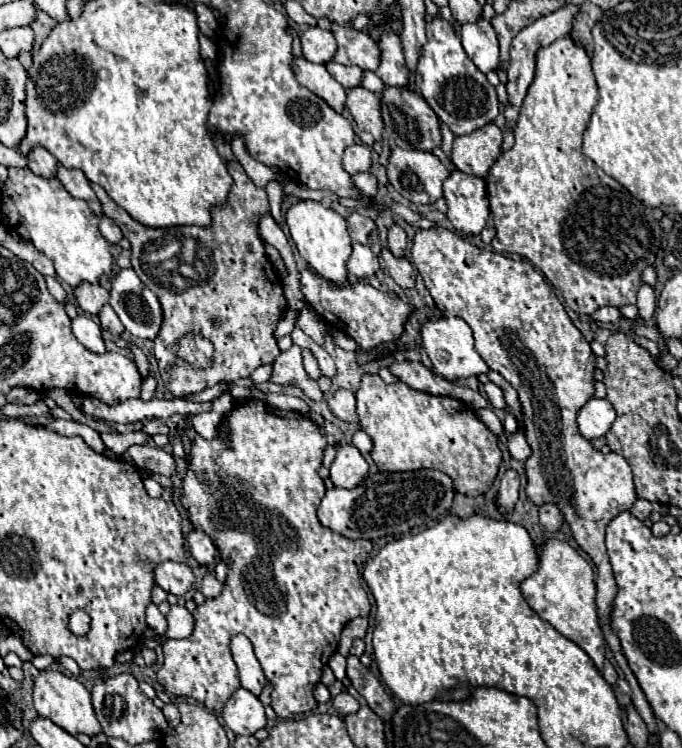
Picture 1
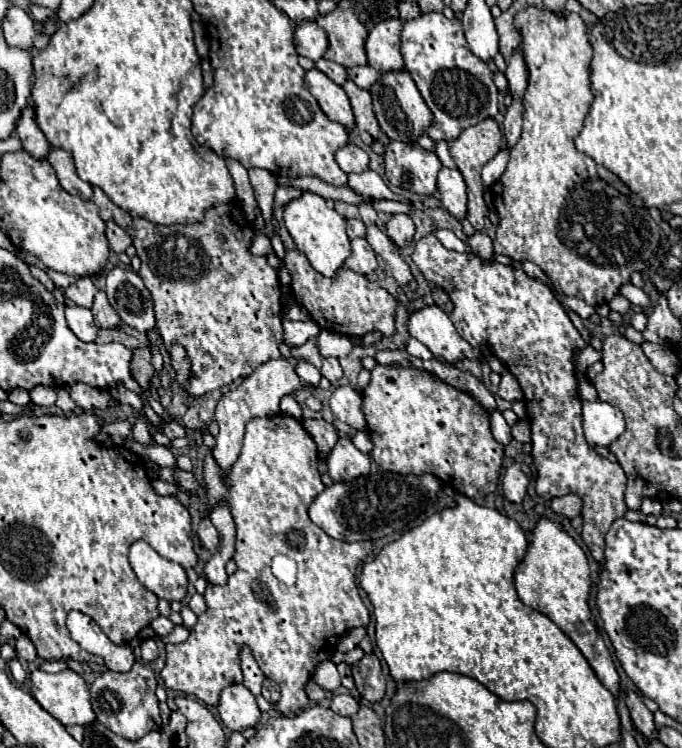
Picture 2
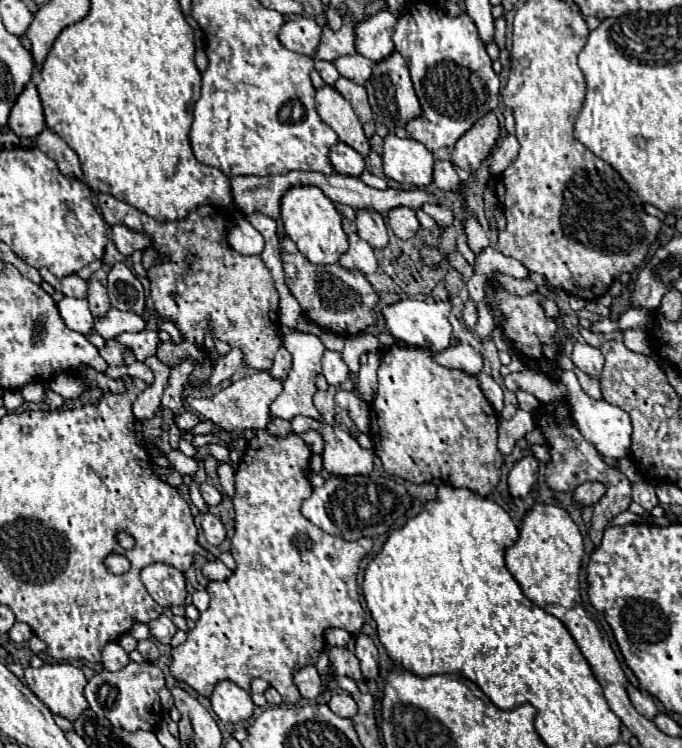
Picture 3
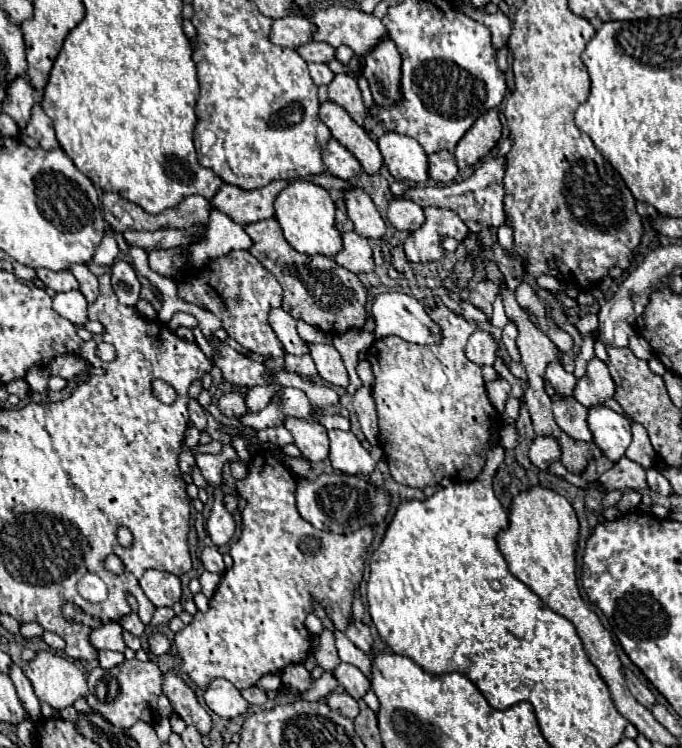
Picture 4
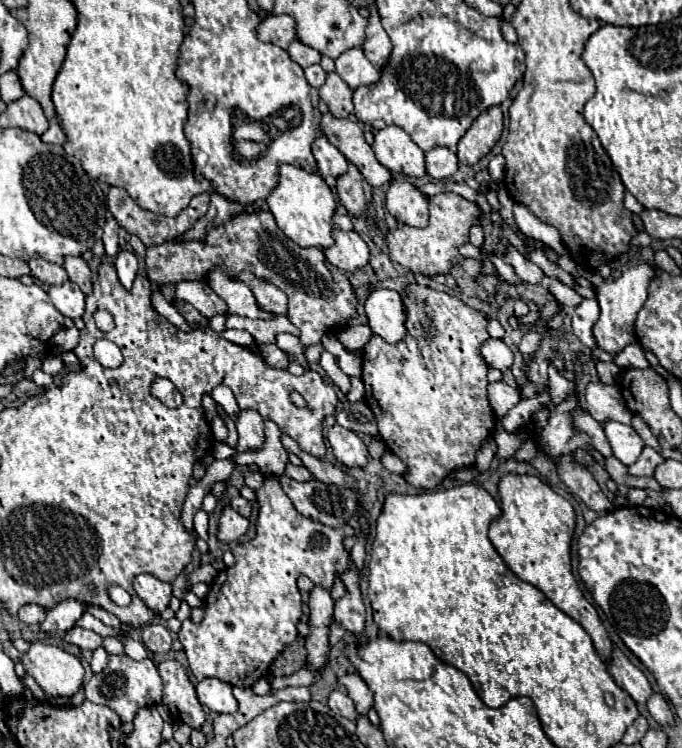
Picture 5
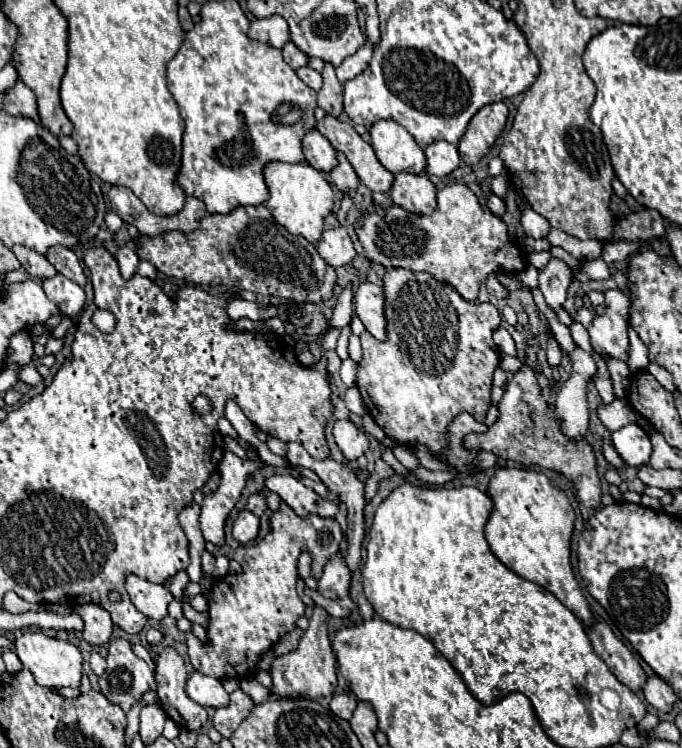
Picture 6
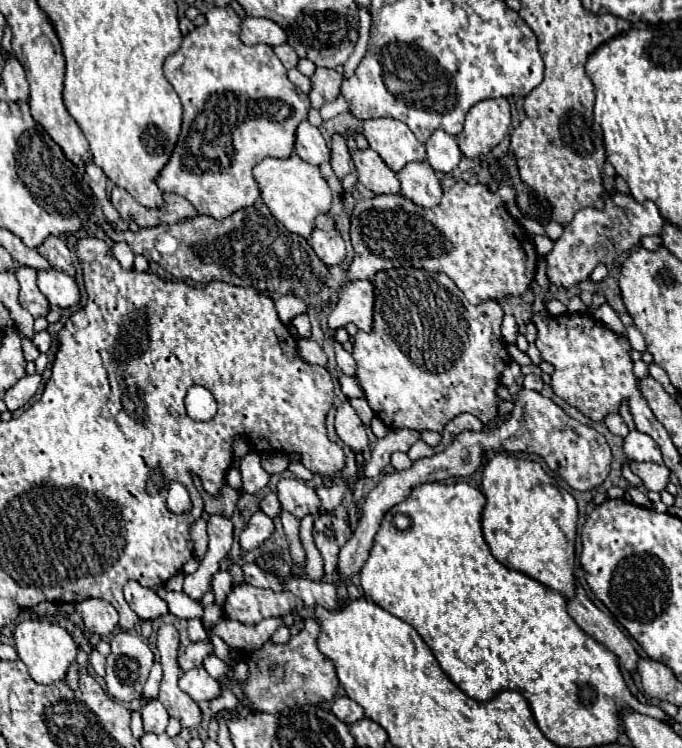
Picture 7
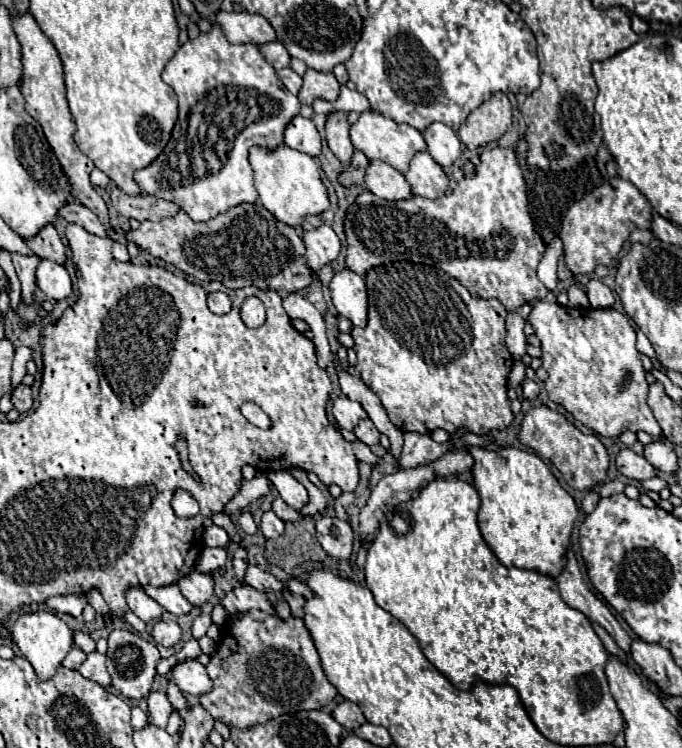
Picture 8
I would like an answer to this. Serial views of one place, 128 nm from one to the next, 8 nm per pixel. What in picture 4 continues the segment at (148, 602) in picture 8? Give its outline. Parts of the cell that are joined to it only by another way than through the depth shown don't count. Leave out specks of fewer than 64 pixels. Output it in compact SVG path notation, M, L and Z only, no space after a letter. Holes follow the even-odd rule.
M158 570L144 572L144 576L140 578L140 588L144 590L144 594L154 606L172 608L182 596L178 576L172 576L168 572L158 572Z

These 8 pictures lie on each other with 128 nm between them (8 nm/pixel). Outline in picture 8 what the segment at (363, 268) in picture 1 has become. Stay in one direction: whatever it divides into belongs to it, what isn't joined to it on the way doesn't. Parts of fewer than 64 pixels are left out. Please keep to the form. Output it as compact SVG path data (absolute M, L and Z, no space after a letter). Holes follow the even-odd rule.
M322 224L316 230L304 232L302 240L306 246L306 266L312 272L318 272L324 264L332 262L340 252L340 240L328 224Z

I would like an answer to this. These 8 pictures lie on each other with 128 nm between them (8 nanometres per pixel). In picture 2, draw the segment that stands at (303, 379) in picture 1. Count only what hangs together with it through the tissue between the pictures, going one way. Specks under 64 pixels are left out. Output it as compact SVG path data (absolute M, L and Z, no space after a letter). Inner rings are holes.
M316 338L308 340L306 344L302 346L294 346L292 350L292 356L288 360L270 360L262 366L258 366L248 378L244 378L236 388L224 392L216 404L216 422L220 426L220 434L216 438L216 448L212 450L212 456L216 460L216 464L220 466L220 470L224 474L230 472L232 464L238 460L240 456L240 450L242 450L242 442L244 442L244 432L246 432L246 422L250 422L252 418L272 418L280 412L278 404L280 404L280 398L290 394L290 392L296 392L296 390L302 390L302 388L308 388L304 384L300 384L300 378L296 376L294 372L294 366L296 366L296 360L298 358L304 358L312 364L322 364L322 356L316 352Z

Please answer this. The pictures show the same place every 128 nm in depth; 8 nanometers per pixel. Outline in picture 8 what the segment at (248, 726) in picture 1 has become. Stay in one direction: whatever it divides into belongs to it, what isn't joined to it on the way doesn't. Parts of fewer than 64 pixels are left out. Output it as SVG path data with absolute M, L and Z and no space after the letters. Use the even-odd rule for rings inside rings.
M184 660L178 662L172 670L170 676L174 680L174 684L188 694L200 696L204 692L210 692L212 688L212 680L206 674L206 668L198 662L198 660Z

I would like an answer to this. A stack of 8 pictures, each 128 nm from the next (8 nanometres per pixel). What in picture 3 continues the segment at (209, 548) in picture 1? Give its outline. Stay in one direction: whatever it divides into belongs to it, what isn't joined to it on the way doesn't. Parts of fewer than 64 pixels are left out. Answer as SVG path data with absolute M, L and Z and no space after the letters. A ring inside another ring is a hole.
M204 514L202 530L204 530L204 536L206 536L208 544L212 544L212 546L220 546L226 538L226 528L224 528L222 520L214 514Z

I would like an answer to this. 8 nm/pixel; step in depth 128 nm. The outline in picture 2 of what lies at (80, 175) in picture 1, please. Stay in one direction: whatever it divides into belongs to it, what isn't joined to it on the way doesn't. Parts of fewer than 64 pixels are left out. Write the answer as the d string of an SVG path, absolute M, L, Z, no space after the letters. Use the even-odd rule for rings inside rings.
M52 146L50 154L48 154L48 162L54 166L54 170L58 174L58 180L60 180L60 184L66 192L70 192L74 196L80 196L84 200L92 200L92 186L78 178L76 168L74 168L74 158L68 150Z

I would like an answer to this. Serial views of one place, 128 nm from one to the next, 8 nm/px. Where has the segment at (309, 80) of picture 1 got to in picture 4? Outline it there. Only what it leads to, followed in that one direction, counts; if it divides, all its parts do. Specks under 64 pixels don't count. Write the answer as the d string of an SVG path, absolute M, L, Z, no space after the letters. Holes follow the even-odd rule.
M330 100L320 106L320 120L330 128L332 138L336 138L348 152L356 156L362 170L366 174L378 174L382 168L382 154L374 140L366 134L364 128L360 128L348 112L344 112L340 106L332 104Z

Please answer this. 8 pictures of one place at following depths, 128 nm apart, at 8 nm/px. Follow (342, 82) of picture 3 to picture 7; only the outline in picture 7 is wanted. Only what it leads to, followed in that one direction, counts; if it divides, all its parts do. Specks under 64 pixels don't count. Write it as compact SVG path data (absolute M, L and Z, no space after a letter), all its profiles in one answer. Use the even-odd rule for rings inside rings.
M316 68L312 74L312 90L308 94L314 108L320 108L324 102L332 102L340 94L342 74L330 68Z

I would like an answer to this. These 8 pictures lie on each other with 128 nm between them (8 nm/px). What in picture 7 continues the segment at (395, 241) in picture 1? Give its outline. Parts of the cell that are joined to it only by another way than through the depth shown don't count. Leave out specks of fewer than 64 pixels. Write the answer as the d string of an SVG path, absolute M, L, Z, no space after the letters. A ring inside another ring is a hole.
M422 160L422 162L410 162L398 172L400 184L402 184L402 196L412 200L418 206L424 208L434 208L440 198L442 198L442 188L440 180L436 178L436 172L432 166Z

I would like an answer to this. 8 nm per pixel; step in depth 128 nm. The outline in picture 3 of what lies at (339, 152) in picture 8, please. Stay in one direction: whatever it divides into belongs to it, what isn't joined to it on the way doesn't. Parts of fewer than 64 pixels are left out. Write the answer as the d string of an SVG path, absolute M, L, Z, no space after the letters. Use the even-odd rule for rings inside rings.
M360 208L360 210L356 210L354 220L358 226L358 236L362 240L366 240L372 248L386 248L388 246L388 232L386 232L380 212Z

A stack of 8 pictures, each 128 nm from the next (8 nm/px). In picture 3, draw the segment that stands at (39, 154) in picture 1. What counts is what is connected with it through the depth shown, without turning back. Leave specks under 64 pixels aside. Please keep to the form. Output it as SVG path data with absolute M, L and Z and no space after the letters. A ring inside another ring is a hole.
M28 82L20 92L20 96L16 98L10 110L8 126L16 136L26 136L26 138L34 138L46 126L38 90L32 82Z

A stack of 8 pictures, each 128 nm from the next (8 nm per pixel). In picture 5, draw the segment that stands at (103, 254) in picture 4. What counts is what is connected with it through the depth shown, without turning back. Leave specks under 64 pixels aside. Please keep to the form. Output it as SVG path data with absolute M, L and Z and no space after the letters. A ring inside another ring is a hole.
M108 218L106 226L104 226L104 250L106 250L106 256L116 256L118 254L118 230L120 230L120 224L114 220L114 218Z

